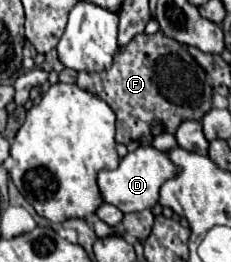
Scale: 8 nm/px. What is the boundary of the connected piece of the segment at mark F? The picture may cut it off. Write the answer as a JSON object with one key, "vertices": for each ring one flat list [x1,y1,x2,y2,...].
{"vertices":[[161,30,153,36,137,34,121,52,115,54,113,66,103,72,79,72,77,86,89,90,103,98,113,112,117,114,117,142,129,144,131,140,151,142,151,122,159,118,165,126,165,132,175,134,177,126,183,120,201,120,211,110,211,84,205,70,191,58,187,48,173,38,167,38]]}

